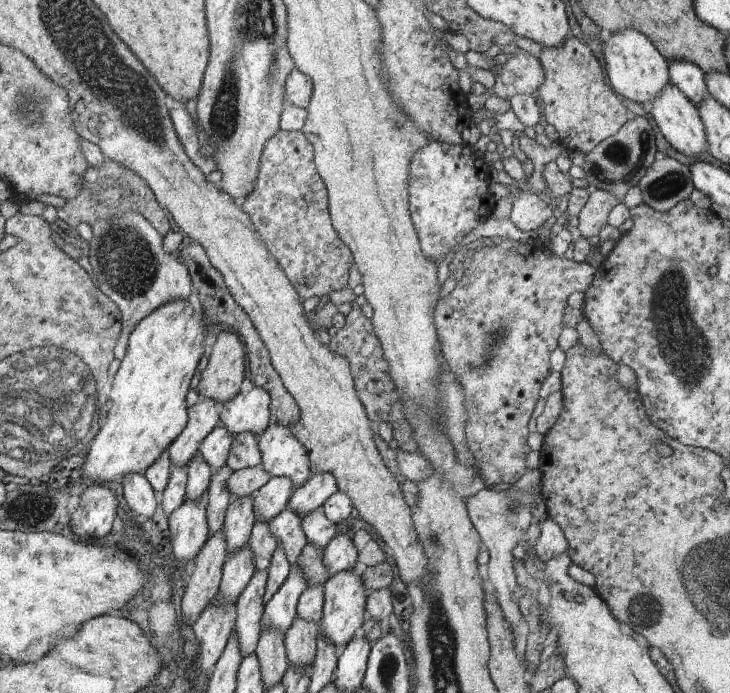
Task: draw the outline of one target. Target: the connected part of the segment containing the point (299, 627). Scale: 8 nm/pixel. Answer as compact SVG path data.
M294 618L292 626L285 632L284 642L288 664L294 668L311 666L317 651L319 623Z

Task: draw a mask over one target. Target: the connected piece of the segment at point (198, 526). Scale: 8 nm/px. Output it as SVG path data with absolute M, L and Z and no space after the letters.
M207 494L200 500L190 502L188 498L168 515L171 532L172 554L178 566L184 570L184 565L196 558L202 544L206 542L209 528L206 516Z

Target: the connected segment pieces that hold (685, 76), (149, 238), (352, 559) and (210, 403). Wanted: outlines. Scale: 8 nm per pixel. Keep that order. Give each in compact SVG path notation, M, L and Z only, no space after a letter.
M668 60L667 65L671 84L679 88L686 98L698 107L698 104L706 98L706 94L709 94L703 70L686 60Z
M123 206L126 212L114 212L112 218L90 219L93 238L89 242L88 258L100 288L122 310L122 334L116 342L116 359L122 360L127 354L132 329L142 319L170 300L186 300L194 292L190 280L190 269L180 256L164 254L162 238L154 223L131 206Z
M337 533L324 551L324 566L328 574L334 576L342 570L354 568L358 561L358 550L347 534Z
M201 398L190 406L188 426L170 447L167 448L172 464L187 466L198 453L199 445L215 430L218 424L218 404L216 400Z

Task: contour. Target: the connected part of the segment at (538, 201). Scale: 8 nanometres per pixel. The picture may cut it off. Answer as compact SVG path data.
M527 189L516 195L509 219L522 232L535 232L553 215L553 209L551 204Z

